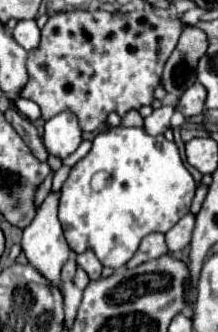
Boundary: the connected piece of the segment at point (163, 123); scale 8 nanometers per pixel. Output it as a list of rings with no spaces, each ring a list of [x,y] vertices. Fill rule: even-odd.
[[[162,106],[158,110],[154,110],[148,118],[144,118],[144,130],[152,136],[164,134],[170,128],[170,116],[172,116],[174,108],[172,106]]]

